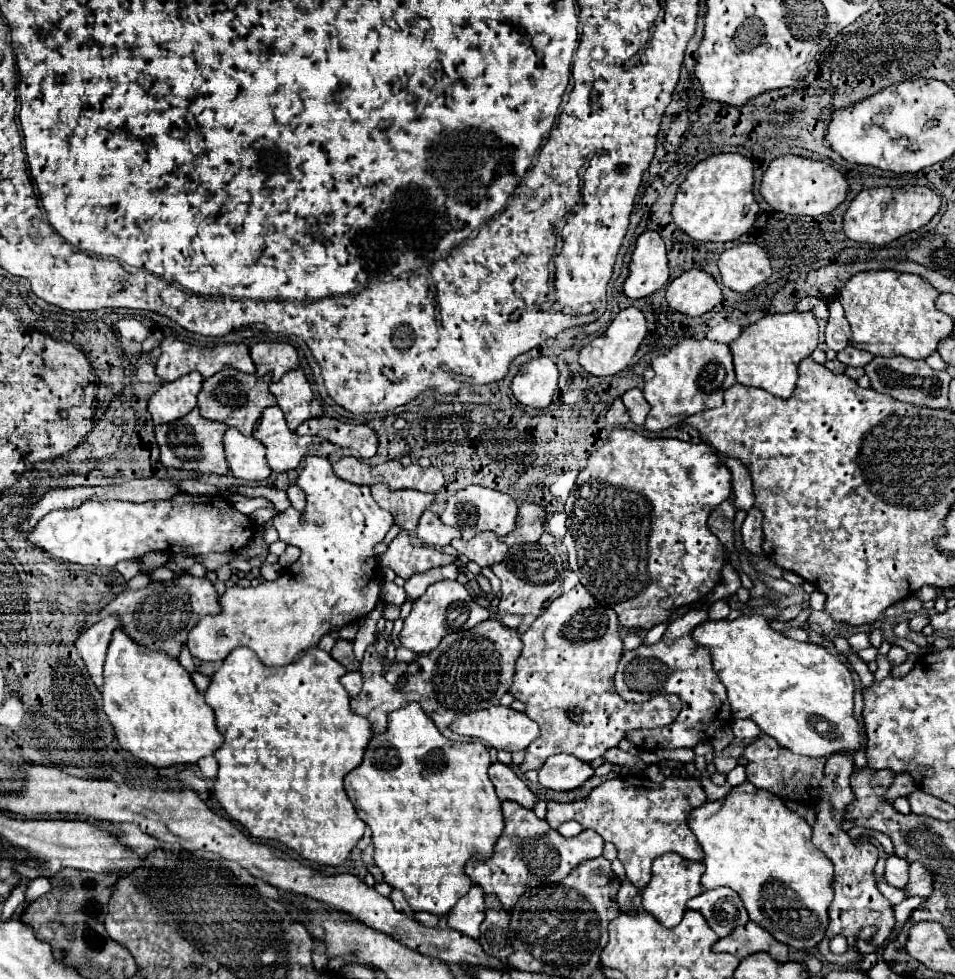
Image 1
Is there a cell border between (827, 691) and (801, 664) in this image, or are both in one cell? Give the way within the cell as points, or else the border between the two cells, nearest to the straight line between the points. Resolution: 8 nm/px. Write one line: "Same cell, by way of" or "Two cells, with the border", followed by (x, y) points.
Same cell, by way of (808, 680)

